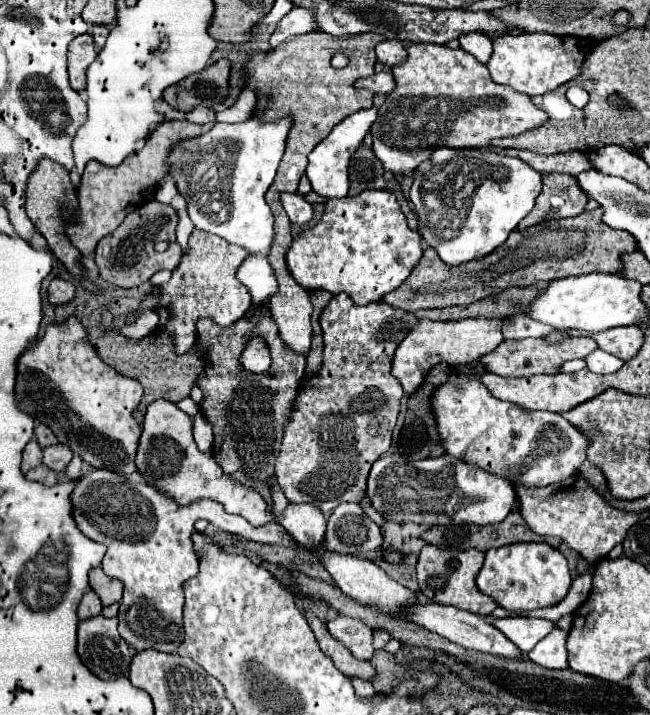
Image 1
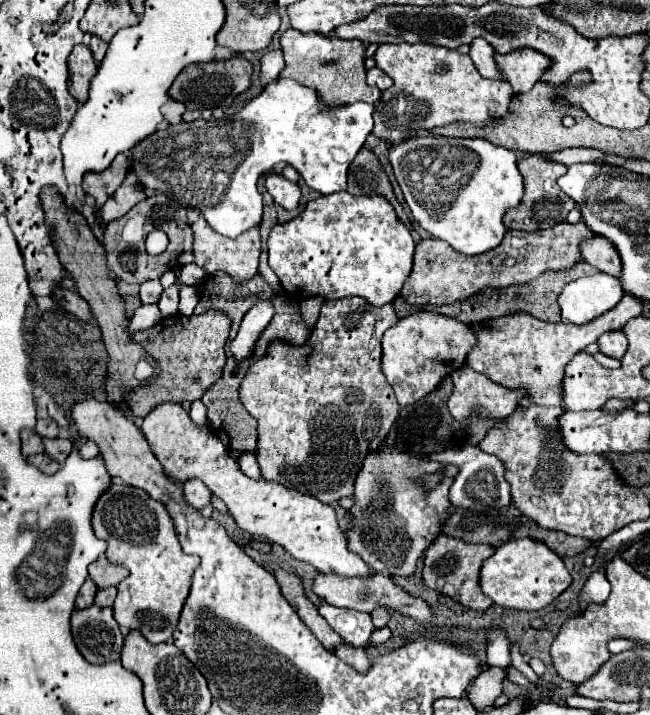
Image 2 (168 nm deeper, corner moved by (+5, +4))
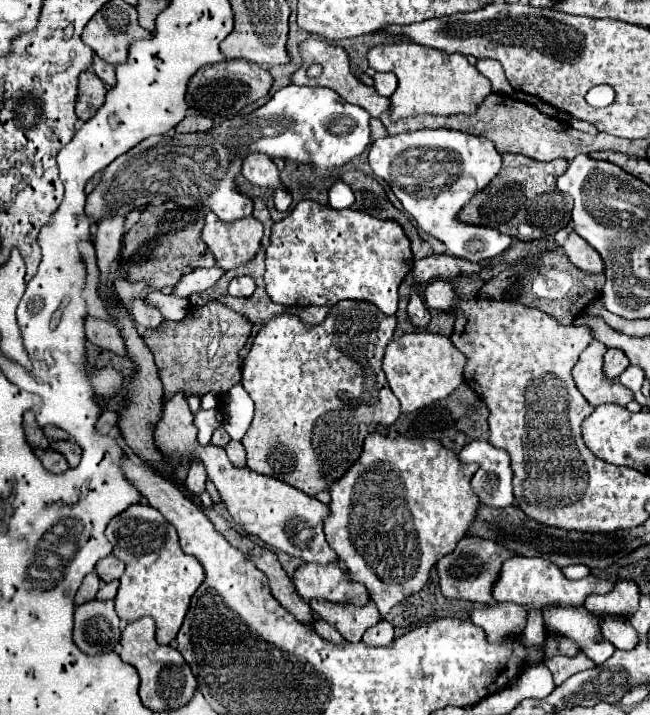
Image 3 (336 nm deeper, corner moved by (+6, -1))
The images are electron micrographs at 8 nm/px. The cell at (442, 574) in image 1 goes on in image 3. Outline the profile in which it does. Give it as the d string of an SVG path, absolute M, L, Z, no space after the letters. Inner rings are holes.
M465 536L459 540L455 550L447 556L443 556L437 562L437 574L439 574L439 590L447 598L459 598L459 600L469 600L469 602L479 602L479 604L491 604L491 588L493 582L497 580L497 574L501 570L503 560L515 556L515 552L483 538L473 538Z

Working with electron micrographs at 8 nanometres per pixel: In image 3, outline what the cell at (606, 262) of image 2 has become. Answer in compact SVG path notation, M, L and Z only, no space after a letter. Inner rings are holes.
M575 232L569 234L567 242L563 244L563 250L577 268L585 272L597 272L597 274L605 272L603 266L605 262L601 260L601 254L595 248L589 248L589 244L585 244L585 240L581 240L581 236L577 236Z

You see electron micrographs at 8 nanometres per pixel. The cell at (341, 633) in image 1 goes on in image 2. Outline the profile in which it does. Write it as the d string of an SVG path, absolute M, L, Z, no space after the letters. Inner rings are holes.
M322 603L318 607L318 613L328 621L328 625L350 645L354 647L366 647L368 637L374 631L370 613L354 611L354 609L340 609L332 607L328 603Z

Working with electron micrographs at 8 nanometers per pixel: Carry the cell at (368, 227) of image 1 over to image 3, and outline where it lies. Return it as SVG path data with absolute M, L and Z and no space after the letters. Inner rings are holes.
M301 200L293 212L275 222L271 228L271 244L267 248L267 294L273 302L287 306L335 306L339 300L353 298L375 304L383 314L397 312L397 288L413 268L411 244L403 228L395 220L377 220L357 210L333 210L313 200Z

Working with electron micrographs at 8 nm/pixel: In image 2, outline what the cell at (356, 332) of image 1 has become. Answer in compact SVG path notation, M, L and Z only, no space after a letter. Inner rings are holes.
M362 297L326 301L302 347L272 341L266 355L250 365L240 385L240 401L258 421L256 459L266 479L314 495L328 505L336 505L340 497L352 495L356 473L360 471L368 449L376 449L386 439L398 417L394 391L380 369L380 339L384 331L396 323L398 317L392 305L374 307Z

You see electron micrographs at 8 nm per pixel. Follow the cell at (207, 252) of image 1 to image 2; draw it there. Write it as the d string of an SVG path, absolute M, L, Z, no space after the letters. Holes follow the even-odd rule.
M200 219L192 225L194 231L194 257L196 257L196 265L200 265L202 269L206 269L208 273L214 271L226 271L232 275L234 281L242 281L242 279L250 279L250 275L256 275L258 271L258 255L260 255L260 229L252 227L246 233L238 235L236 239L224 237L220 233L216 233L206 219Z

